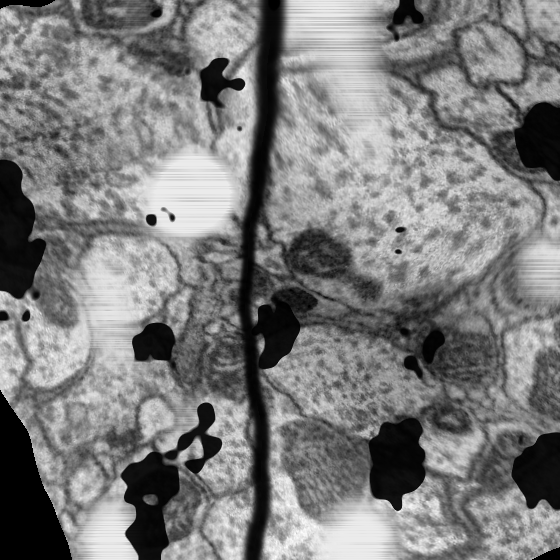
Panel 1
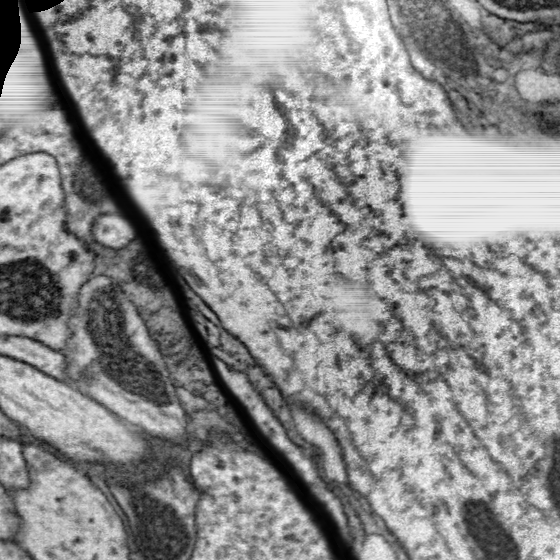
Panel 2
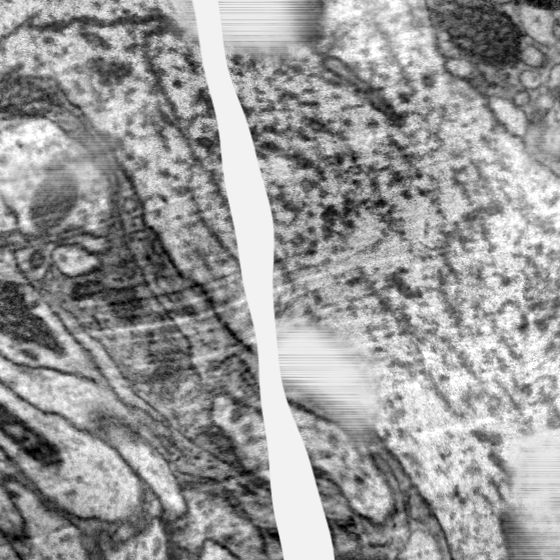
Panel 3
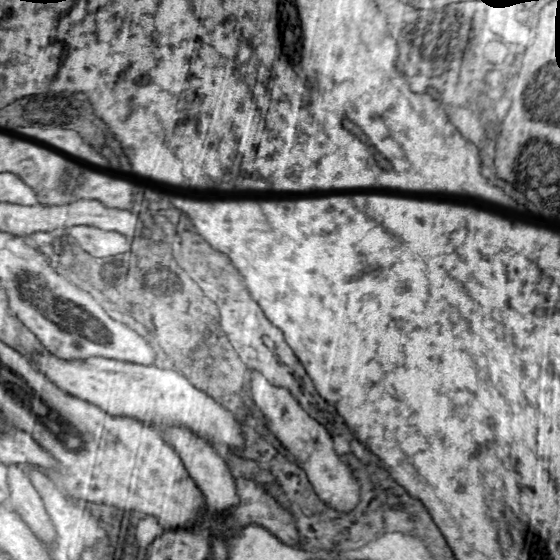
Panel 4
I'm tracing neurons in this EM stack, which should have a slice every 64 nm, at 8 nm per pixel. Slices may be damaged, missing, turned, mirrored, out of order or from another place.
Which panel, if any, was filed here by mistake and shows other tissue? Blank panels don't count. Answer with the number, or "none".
1

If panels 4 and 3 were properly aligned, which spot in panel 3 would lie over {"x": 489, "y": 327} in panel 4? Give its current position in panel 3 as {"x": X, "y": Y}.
{"x": 501, "y": 354}

